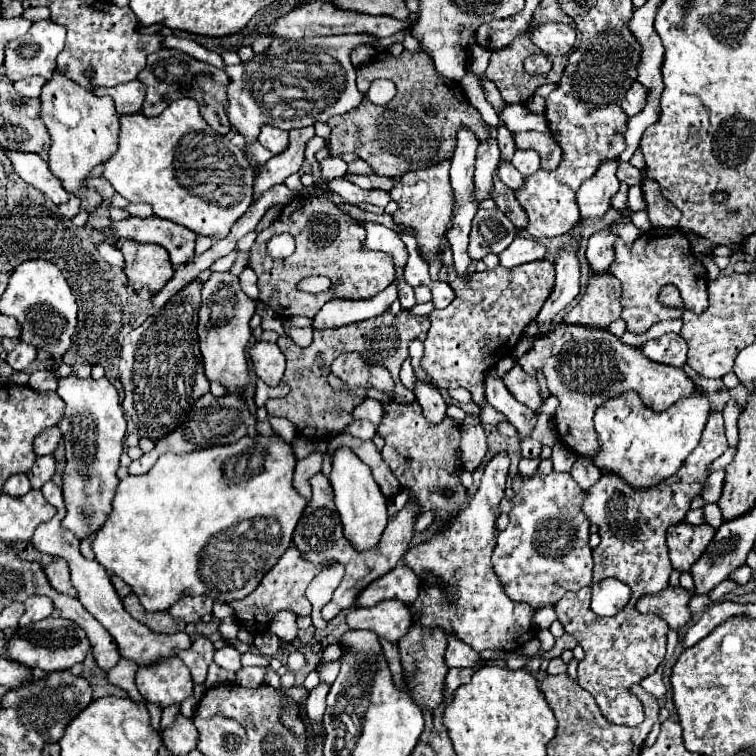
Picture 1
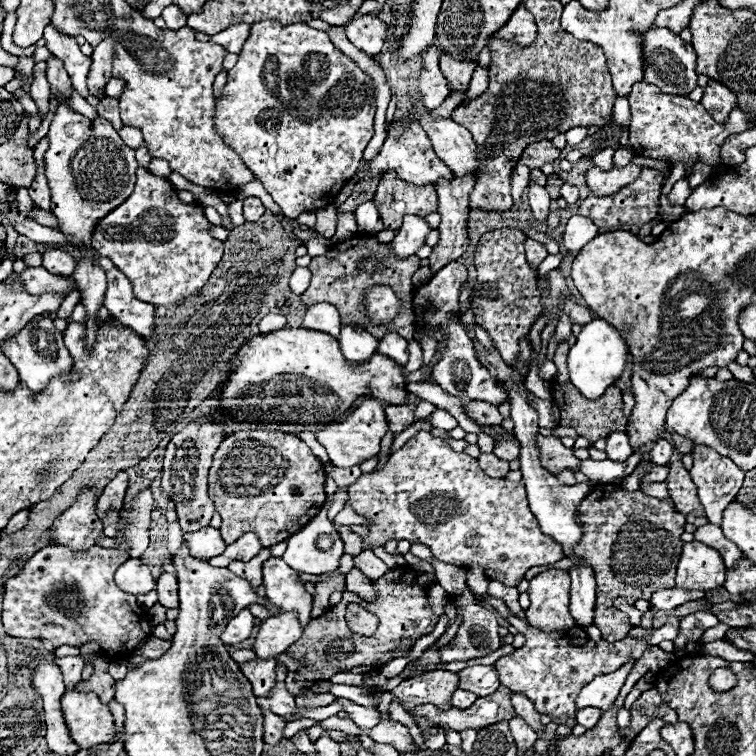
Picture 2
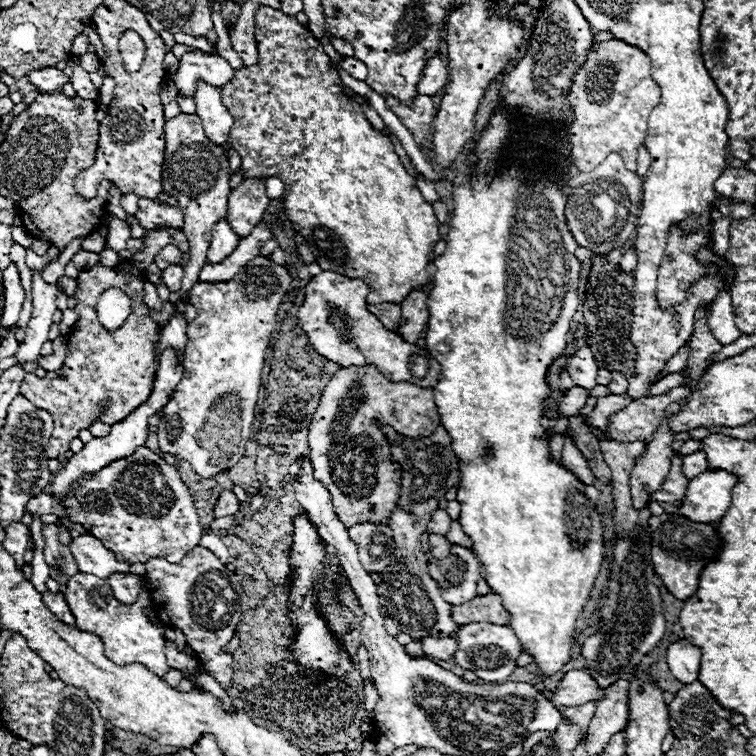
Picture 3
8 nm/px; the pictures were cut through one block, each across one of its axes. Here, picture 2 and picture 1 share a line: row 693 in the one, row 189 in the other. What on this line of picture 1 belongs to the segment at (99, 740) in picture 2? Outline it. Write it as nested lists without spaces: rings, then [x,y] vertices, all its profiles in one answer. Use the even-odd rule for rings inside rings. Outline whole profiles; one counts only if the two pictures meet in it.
[[[54,70],[52,78],[42,86],[40,102],[40,120],[52,138],[48,158],[50,170],[54,170],[68,192],[80,196],[82,210],[92,212],[100,204],[100,196],[92,188],[84,188],[82,180],[88,178],[88,172],[96,164],[106,162],[106,158],[110,158],[116,150],[120,124],[114,100],[110,96],[96,96],[92,90],[78,86],[74,80],[66,78],[66,74]]]

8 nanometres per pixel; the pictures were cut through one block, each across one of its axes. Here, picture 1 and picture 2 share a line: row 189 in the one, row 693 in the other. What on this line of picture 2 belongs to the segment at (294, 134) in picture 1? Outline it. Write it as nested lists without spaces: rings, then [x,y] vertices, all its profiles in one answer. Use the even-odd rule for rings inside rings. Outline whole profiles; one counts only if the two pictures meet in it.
[[[268,658],[268,660],[252,660],[252,662],[246,662],[240,666],[244,676],[252,682],[252,688],[254,688],[254,694],[256,696],[268,696],[272,692],[272,688],[276,686],[276,660],[274,658]]]

